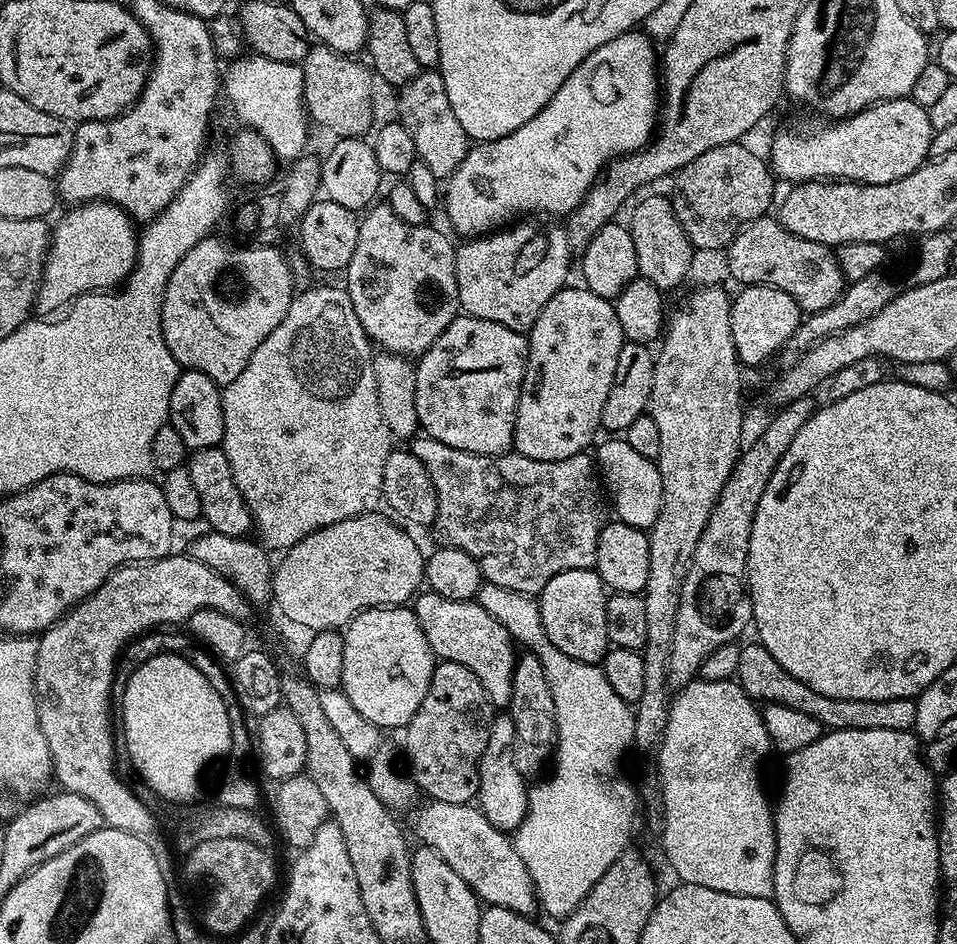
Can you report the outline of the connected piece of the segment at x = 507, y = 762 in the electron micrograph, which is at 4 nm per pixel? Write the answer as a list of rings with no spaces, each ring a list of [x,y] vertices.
[[[507,714],[493,715],[490,726],[490,738],[486,738],[486,750],[482,750],[480,759],[480,790],[478,807],[490,818],[490,822],[498,830],[512,834],[520,827],[520,823],[528,813],[528,789],[526,778],[518,774],[518,765],[514,762],[514,722]]]

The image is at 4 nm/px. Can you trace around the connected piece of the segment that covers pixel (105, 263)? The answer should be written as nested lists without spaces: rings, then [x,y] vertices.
[[[93,200],[90,204],[81,204],[67,209],[68,213],[61,218],[50,232],[50,247],[47,260],[42,269],[38,304],[42,309],[56,304],[60,295],[65,292],[68,298],[75,298],[81,294],[112,290],[123,285],[136,265],[136,246],[138,232],[134,227],[132,217],[122,211],[116,204],[109,204],[106,200]]]

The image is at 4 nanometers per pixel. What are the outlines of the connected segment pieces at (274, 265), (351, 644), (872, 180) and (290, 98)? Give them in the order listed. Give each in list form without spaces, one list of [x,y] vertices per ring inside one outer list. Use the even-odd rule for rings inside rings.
[[[213,234],[207,236],[202,242],[198,242],[198,246],[194,246],[194,250],[190,250],[190,254],[186,254],[186,258],[182,258],[182,262],[178,262],[178,266],[174,266],[174,274],[170,274],[170,278],[166,282],[160,321],[162,322],[162,338],[166,342],[170,354],[174,354],[176,363],[180,365],[181,369],[206,374],[206,378],[223,386],[234,382],[234,378],[238,378],[238,374],[242,374],[246,362],[250,362],[250,354],[254,354],[254,350],[258,350],[258,346],[262,346],[262,342],[270,334],[270,330],[274,330],[274,326],[278,326],[278,322],[282,322],[282,318],[286,318],[286,310],[290,310],[294,295],[294,289],[292,289],[294,277],[289,257],[287,255],[284,257],[279,252],[281,250],[279,247],[244,246],[248,248],[239,248],[238,245],[231,244],[228,240],[219,240],[218,236]]]
[[[408,606],[367,608],[365,612],[356,613],[356,617],[347,624],[343,633],[340,688],[350,706],[354,706],[354,710],[358,710],[358,714],[362,714],[362,718],[375,728],[407,729],[418,706],[422,706],[422,698],[426,698],[426,690],[430,690],[432,671],[438,663],[437,657],[432,655],[430,642],[426,642],[426,634],[422,634],[422,626],[418,626],[415,611]]]
[[[910,98],[884,100],[853,116],[825,124],[828,124],[825,128],[784,128],[773,138],[770,167],[781,181],[850,180],[858,184],[889,184],[919,168],[932,150],[934,133],[928,109]]]
[[[255,54],[233,61],[222,72],[222,92],[232,103],[232,112],[245,129],[259,132],[281,161],[291,162],[305,155],[310,121],[304,106],[304,69],[290,62],[274,62]]]

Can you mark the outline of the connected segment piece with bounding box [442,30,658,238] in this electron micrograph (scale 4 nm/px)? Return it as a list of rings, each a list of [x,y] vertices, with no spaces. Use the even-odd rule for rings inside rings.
[[[640,30],[622,34],[606,42],[606,46],[598,46],[598,50],[594,50],[594,54],[587,56],[582,66],[578,66],[578,70],[574,70],[574,74],[570,74],[570,78],[562,82],[562,86],[558,86],[558,94],[554,94],[554,98],[550,98],[550,102],[546,102],[546,106],[538,110],[538,114],[534,114],[534,118],[530,118],[526,126],[518,126],[514,134],[506,134],[497,140],[484,140],[477,148],[476,145],[469,147],[466,158],[458,166],[455,174],[448,177],[446,187],[442,192],[442,208],[444,204],[444,212],[448,215],[449,222],[452,223],[451,231],[457,237],[460,235],[460,238],[475,238],[487,236],[489,232],[495,232],[513,223],[517,218],[524,218],[529,214],[543,214],[548,218],[567,217],[568,213],[582,202],[582,198],[586,198],[592,185],[600,179],[601,172],[605,171],[613,160],[626,156],[630,152],[643,150],[648,145],[648,141],[652,139],[654,129],[658,124],[658,52],[657,49],[655,52],[652,47],[654,47],[653,41]]]

